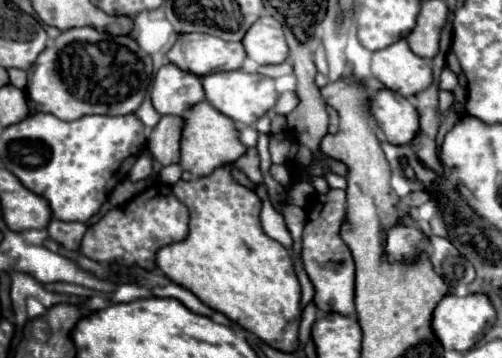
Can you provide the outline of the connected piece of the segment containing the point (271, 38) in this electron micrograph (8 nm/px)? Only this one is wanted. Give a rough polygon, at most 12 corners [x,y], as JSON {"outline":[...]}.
{"outline":[[260,16],[242,40],[258,64],[282,64],[288,44],[272,16]]}

